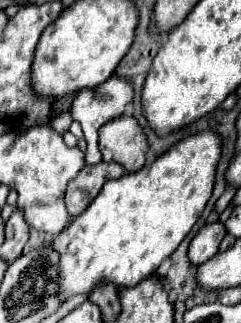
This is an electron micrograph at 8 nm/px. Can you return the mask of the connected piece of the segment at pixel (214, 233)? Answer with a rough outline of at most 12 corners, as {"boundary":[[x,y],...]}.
{"boundary":[[221,223],[201,227],[189,243],[189,259],[201,265],[219,251]]}

